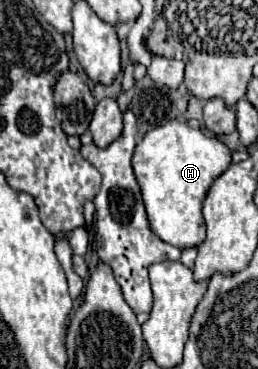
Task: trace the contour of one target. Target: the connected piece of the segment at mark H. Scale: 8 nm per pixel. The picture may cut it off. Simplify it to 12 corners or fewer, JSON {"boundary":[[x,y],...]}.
{"boundary":[[176,118],[144,134],[132,166],[150,226],[204,240],[202,200],[232,150]]}

